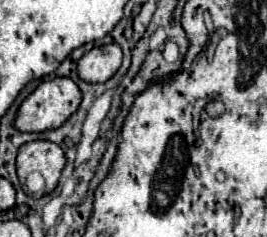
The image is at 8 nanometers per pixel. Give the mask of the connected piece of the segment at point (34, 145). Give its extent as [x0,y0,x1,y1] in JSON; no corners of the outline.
[17,141,65,195]

